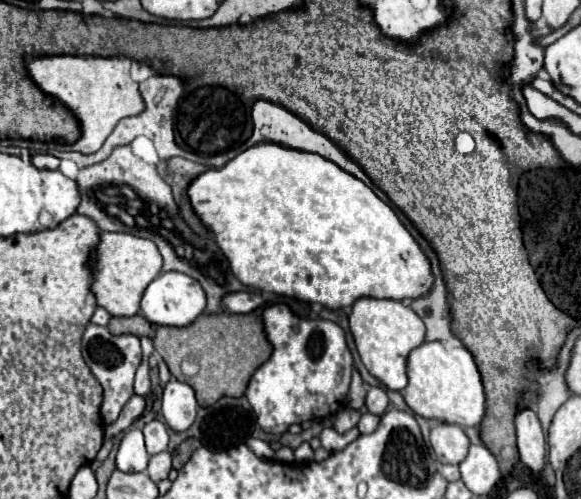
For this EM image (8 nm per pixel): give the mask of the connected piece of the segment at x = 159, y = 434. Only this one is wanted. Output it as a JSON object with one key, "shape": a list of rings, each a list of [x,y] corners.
{"shape":[[[153,419],[151,423],[147,423],[143,427],[143,435],[145,435],[145,445],[147,445],[147,453],[149,455],[155,455],[155,453],[161,453],[167,449],[169,445],[169,433],[167,433],[167,427]]]}

